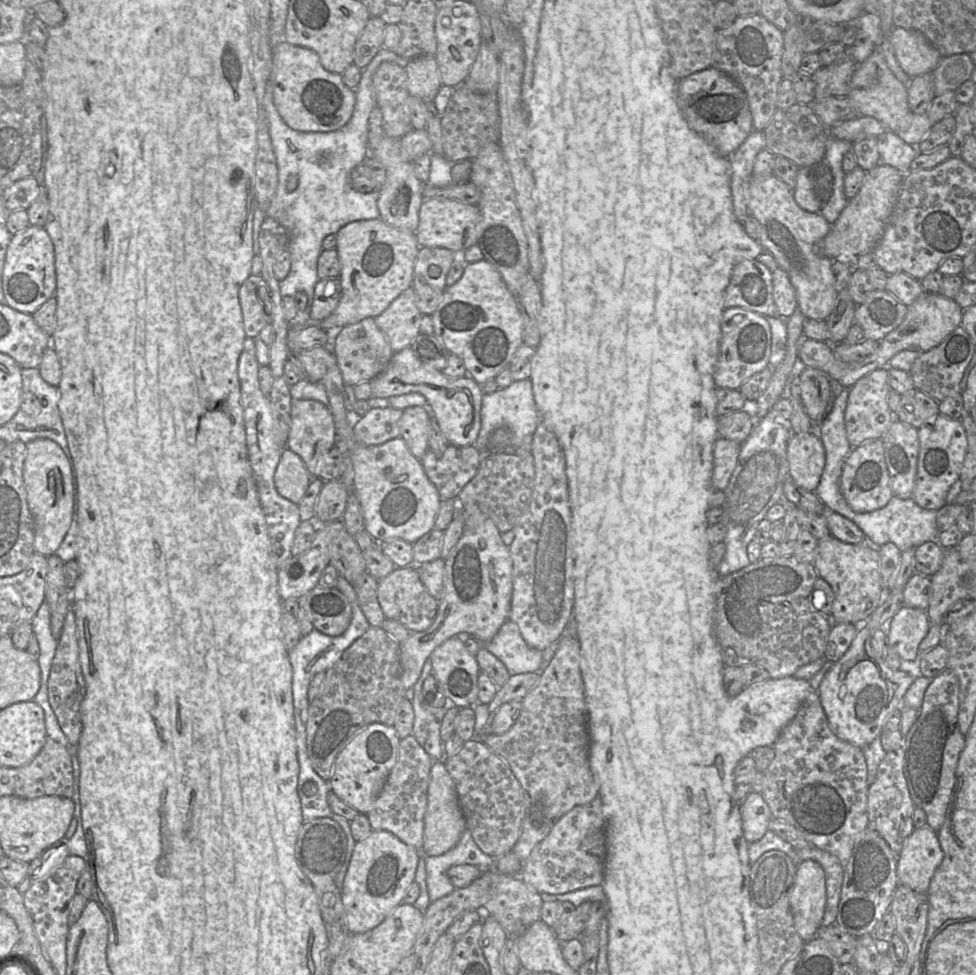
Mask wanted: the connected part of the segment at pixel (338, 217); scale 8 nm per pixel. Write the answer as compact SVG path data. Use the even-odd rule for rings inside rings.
M382 48L377 55L362 69L362 78L355 92L355 105L349 122L342 128L332 132L298 132L289 128L277 112L273 102L272 83L269 79L264 94L264 109L267 117L269 135L273 147L276 164L278 169L278 185L275 195L266 211L255 210L253 220L253 249L254 254L259 253L258 235L262 223L266 218L275 219L285 228L289 236L288 252L291 259L291 269L287 277L279 282L281 295L294 298L299 292L304 292L308 297L308 306L310 307L314 288L319 280L317 275L317 261L323 251L323 239L336 233L345 225L361 220L372 220L380 217L377 207L379 192L377 190L369 193L360 193L351 188L348 176L350 171L359 164L362 164L369 157L368 148L368 120L371 112L376 105L376 94L373 87L373 76L378 67L383 62L393 62L405 68L409 59L398 55L395 51Z

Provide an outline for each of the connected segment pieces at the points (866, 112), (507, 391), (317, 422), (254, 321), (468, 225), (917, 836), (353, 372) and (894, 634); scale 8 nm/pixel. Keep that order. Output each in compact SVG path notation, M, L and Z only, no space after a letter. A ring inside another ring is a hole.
M873 51L863 63L857 65L848 97L860 116L877 119L888 131L913 146L919 144L933 125L927 114L915 114L910 110L907 86L891 72L880 51Z
M530 379L513 381L508 387L484 394L481 407L481 429L474 445L486 451L490 434L497 428L506 427L512 434L512 447L519 447L526 438L530 438L537 426L540 416L534 401L532 382Z
M292 399L287 448L303 460L312 477L319 459L335 447L336 436L333 416L325 404Z
M250 275L239 289L243 327L247 338L258 337L268 324L265 306L259 297L260 287L268 287L260 275Z
M446 198L426 199L419 209L419 224L414 231L420 247L440 247L462 253L477 245L481 235L482 216L477 204L467 204Z
M929 826L915 829L898 854L899 885L905 885L918 893L927 893L943 858L937 832Z
M364 318L343 327L334 340L333 355L345 385L355 386L361 382L371 382L386 369L393 354L387 338L377 327L374 318Z
M903 605L887 625L887 644L902 661L914 661L930 625L926 610Z

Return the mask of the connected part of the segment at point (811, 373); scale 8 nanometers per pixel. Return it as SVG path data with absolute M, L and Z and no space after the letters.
M806 366L798 376L798 386L806 413L819 422L832 407L831 379L825 372Z

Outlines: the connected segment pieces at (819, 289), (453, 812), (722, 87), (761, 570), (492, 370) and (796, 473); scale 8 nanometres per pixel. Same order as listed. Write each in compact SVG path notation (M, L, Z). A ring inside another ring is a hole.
M773 174L751 178L747 207L749 214L761 225L759 244L789 276L796 292L797 309L806 319L826 320L837 296L832 270L834 260L818 253L818 244L829 233L832 225L820 212L811 213L800 208L794 199L793 189Z
M433 761L427 791L427 809L424 816L423 856L441 855L456 845L466 828L454 781L442 761Z
M713 66L678 80L677 95L680 110L690 129L703 137L722 157L729 158L754 130L746 92L732 77Z
M795 556L776 557L770 559L760 559L756 563L750 563L748 566L733 572L726 576L716 575L715 580L715 599L713 613L713 629L715 640L719 646L724 667L735 666L742 667L745 665L756 665L765 669L772 679L790 677L802 666L822 658L826 648L827 638L835 623L832 622L831 615L823 616L817 612L811 605L811 592L815 581L819 577L813 564L799 562Z
M485 260L467 263L462 277L446 288L437 310L431 315L434 335L450 354L464 362L467 375L477 383L487 382L509 366L517 348L523 344L523 318L516 297L509 291L501 275Z
M816 431L793 434L787 444L788 476L793 482L814 492L825 467L825 450Z

